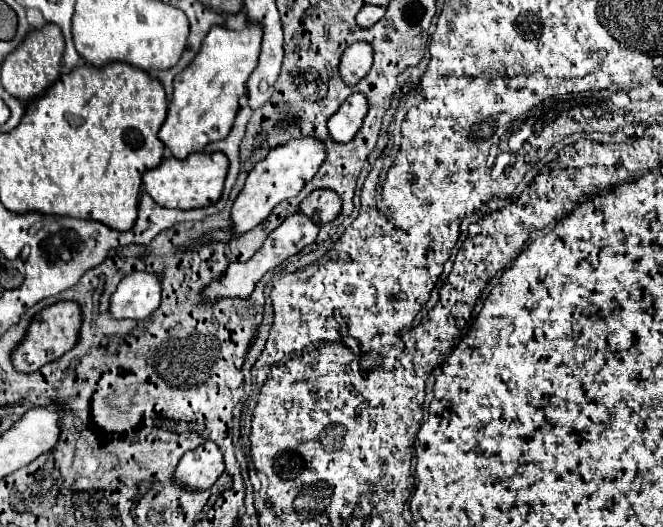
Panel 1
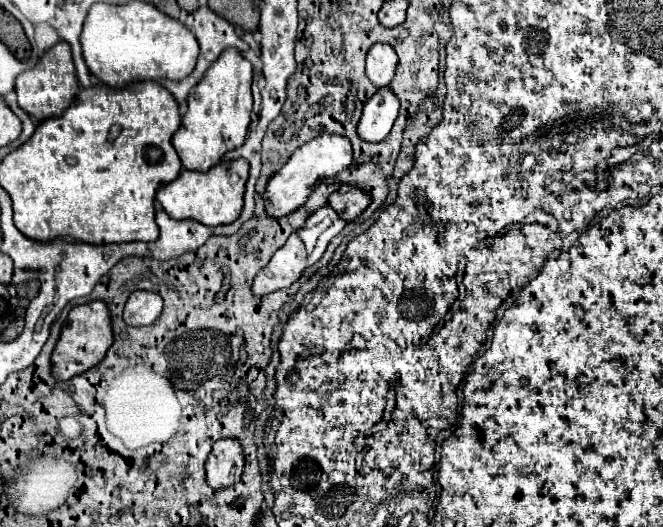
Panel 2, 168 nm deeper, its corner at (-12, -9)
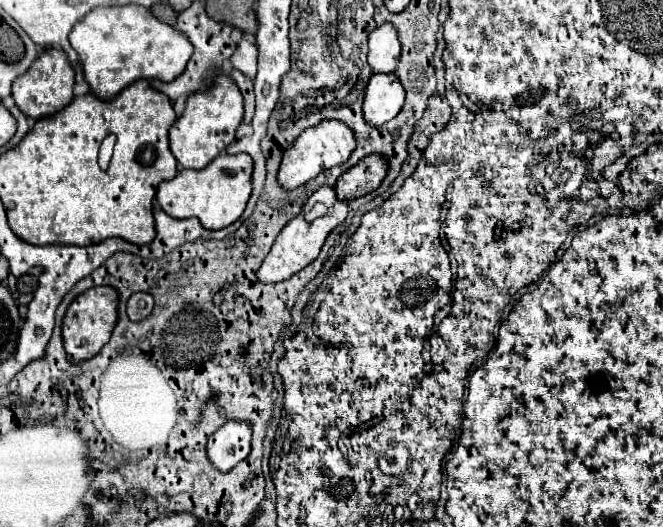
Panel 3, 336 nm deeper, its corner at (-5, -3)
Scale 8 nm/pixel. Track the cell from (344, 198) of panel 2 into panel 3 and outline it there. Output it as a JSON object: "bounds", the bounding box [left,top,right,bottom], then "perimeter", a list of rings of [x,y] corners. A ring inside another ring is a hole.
{"bounds":[335,154,389,200],"perimeter":[[[381,154],[365,156],[357,166],[347,170],[335,184],[337,198],[355,200],[379,188],[383,178],[387,176],[389,164]]]}

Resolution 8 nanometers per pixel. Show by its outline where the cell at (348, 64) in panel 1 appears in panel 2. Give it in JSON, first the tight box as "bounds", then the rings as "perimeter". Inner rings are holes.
{"bounds":[366,44,398,88],"perimeter":[[[374,44],[366,56],[366,76],[372,84],[384,88],[390,84],[396,72],[396,64],[398,56],[388,44]]]}

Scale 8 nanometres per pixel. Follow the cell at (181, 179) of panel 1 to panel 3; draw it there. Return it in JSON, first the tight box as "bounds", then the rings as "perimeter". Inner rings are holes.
{"bounds":[157,154,253,230],"perimeter":[[[219,154],[209,166],[201,170],[181,170],[173,180],[161,182],[157,200],[171,218],[199,218],[203,228],[221,230],[233,224],[245,210],[253,192],[251,186],[253,158],[249,154]]]}

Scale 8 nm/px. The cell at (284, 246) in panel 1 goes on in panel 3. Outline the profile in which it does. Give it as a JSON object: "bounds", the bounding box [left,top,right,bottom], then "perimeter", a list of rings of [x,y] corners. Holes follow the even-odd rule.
{"bounds":[259,186,347,284],"perimeter":[[[321,186],[321,188],[317,188],[317,190],[309,196],[309,200],[307,200],[307,204],[317,204],[317,202],[323,202],[323,204],[327,206],[327,214],[315,218],[313,222],[307,222],[307,220],[305,220],[305,214],[301,212],[297,218],[293,218],[293,220],[281,230],[281,234],[277,236],[277,240],[275,240],[271,252],[269,252],[267,258],[263,260],[263,266],[259,268],[259,280],[261,280],[261,282],[265,282],[265,284],[275,284],[275,282],[287,280],[287,278],[291,278],[295,272],[299,272],[301,268],[305,268],[307,264],[311,264],[311,262],[319,256],[327,234],[329,234],[333,228],[337,228],[337,226],[345,220],[345,216],[347,216],[347,202],[345,202],[345,200],[339,200],[339,198],[335,196],[335,188],[333,188],[333,186]]]}

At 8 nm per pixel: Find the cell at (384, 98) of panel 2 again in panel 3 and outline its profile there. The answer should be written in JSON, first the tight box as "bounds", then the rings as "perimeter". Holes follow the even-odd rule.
{"bounds":[363,72,405,126],"perimeter":[[[379,72],[371,76],[365,92],[363,112],[373,126],[381,126],[391,118],[395,118],[403,102],[405,102],[405,90],[395,72],[391,74]]]}

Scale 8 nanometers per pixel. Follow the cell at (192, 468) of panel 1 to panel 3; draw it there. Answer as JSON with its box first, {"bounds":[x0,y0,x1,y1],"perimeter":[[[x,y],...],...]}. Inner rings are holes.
{"bounds":[207,420,251,472],"perimeter":[[[231,420],[223,424],[207,442],[207,454],[221,472],[231,470],[251,452],[251,424]]]}

